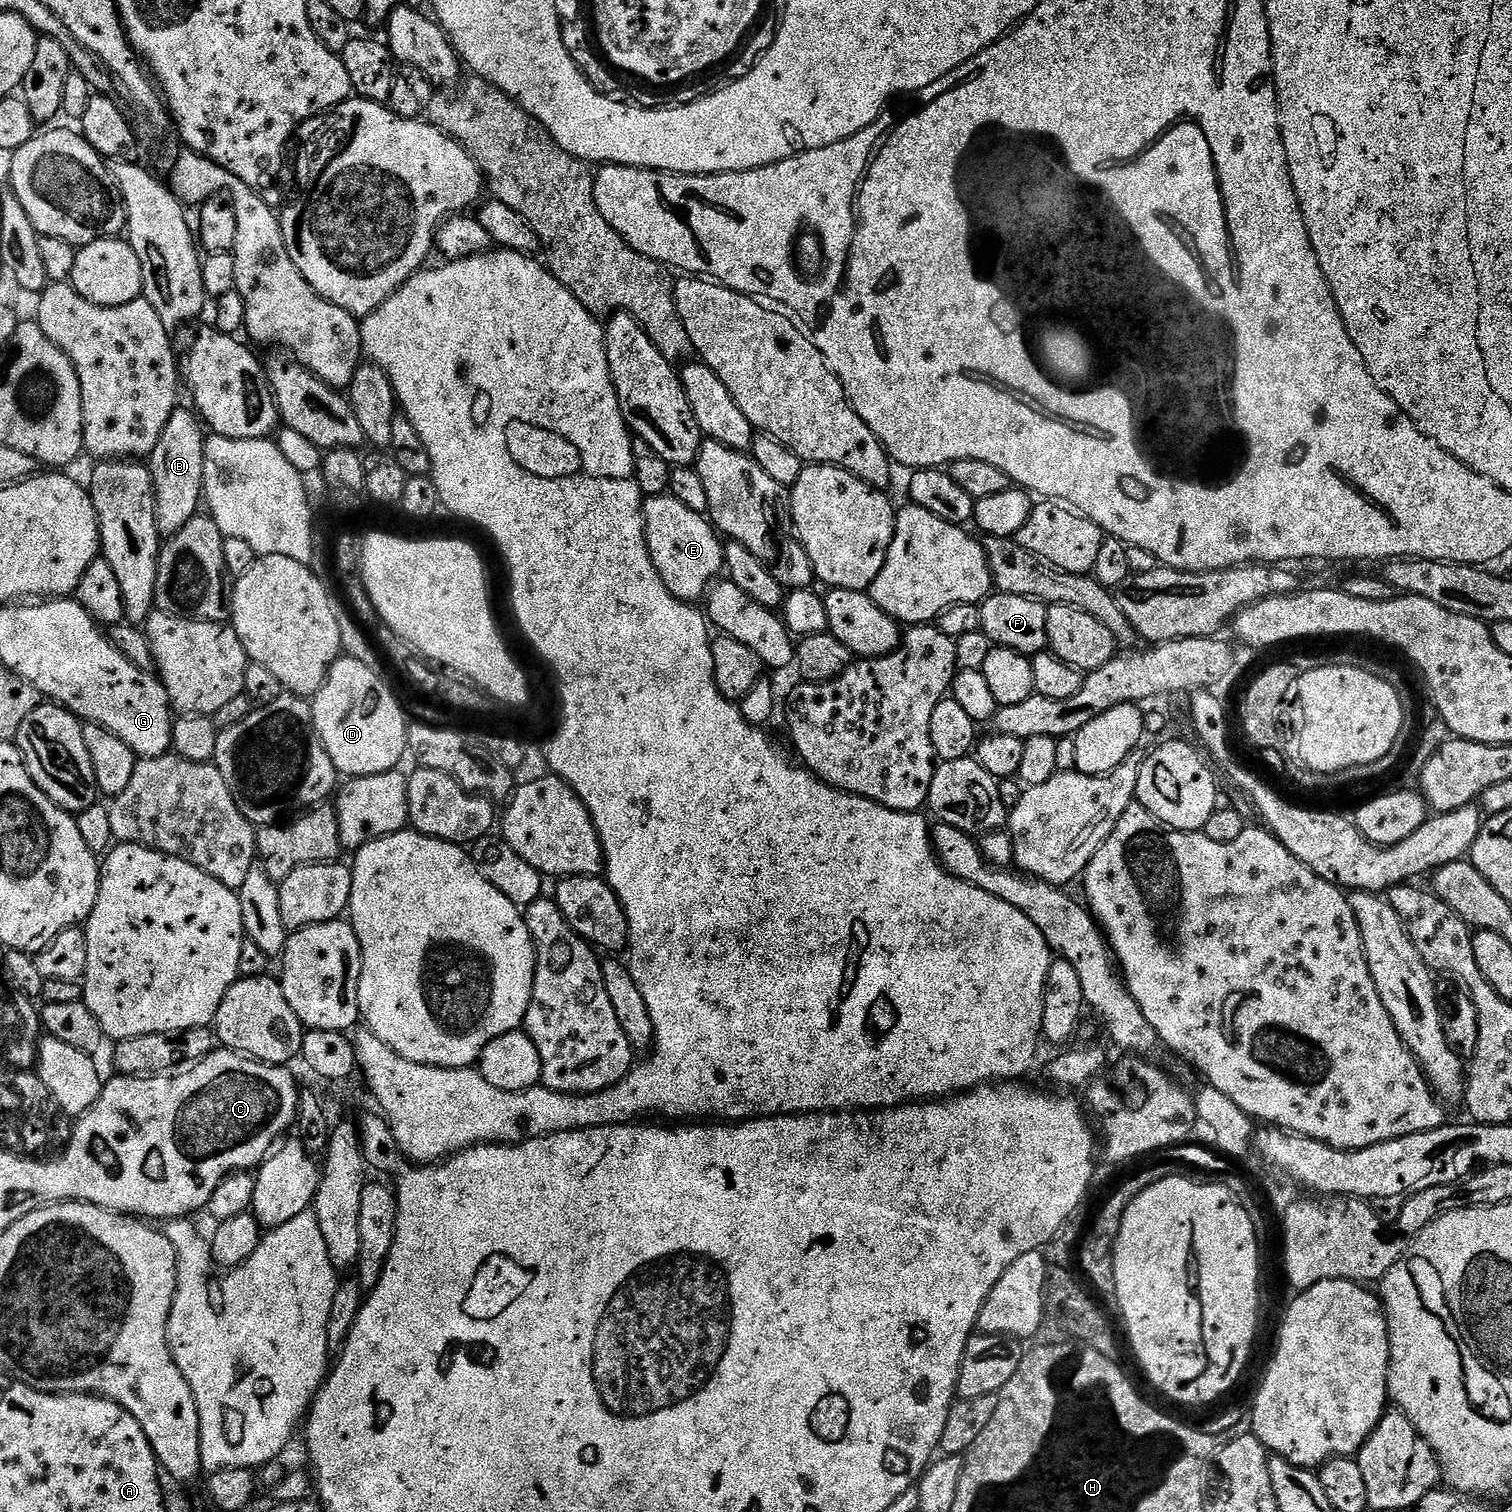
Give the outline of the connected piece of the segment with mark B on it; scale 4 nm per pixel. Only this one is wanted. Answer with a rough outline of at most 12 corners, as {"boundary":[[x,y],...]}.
{"boundary":[[177,407],[150,457],[156,511],[201,511],[206,428]]}

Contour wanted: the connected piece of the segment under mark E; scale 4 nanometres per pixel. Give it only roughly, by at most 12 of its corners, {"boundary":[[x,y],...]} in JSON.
{"boundary":[[675,494],[647,497],[644,529],[666,590],[696,602],[725,541]]}

